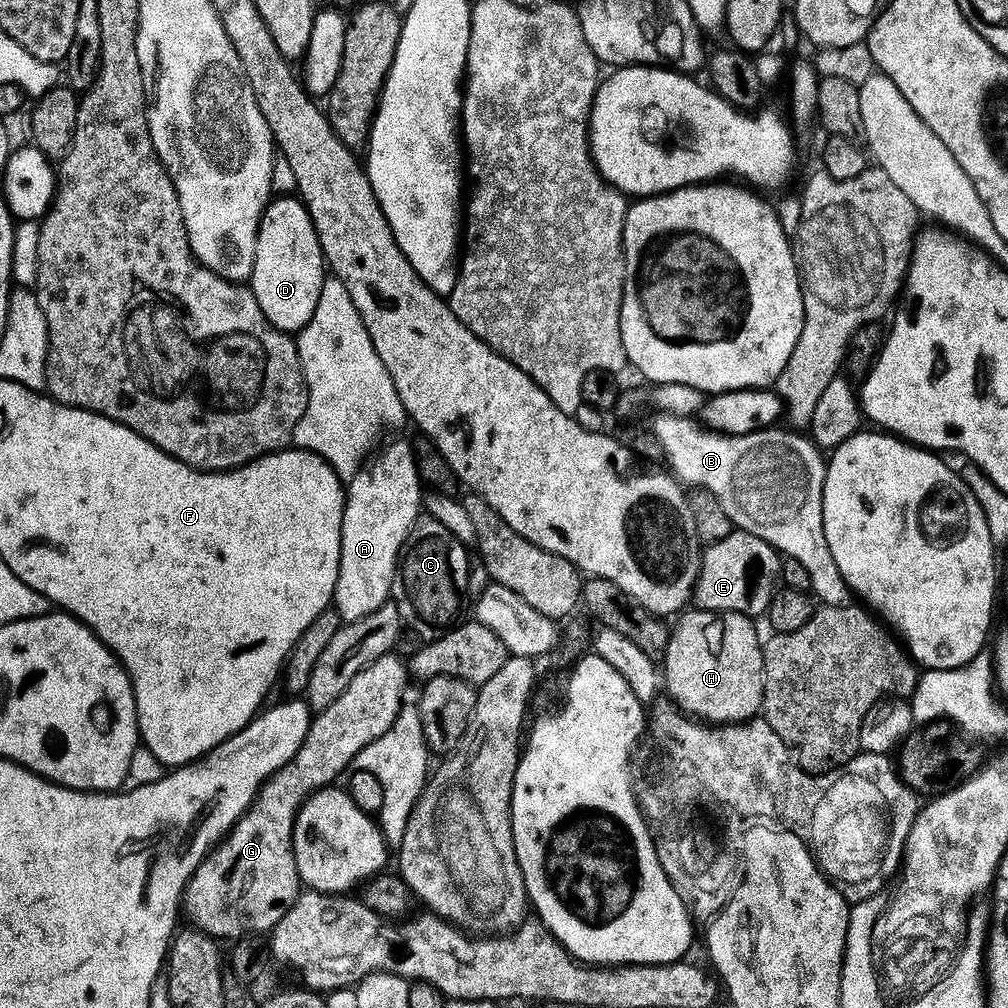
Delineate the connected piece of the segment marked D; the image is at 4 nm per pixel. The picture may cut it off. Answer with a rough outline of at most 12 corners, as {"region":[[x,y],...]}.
{"region":[[269,199],[250,287],[279,332],[314,318],[324,251],[304,201]]}

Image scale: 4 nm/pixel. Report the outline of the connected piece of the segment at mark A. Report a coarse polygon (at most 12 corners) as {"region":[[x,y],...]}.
{"region":[[409,441],[346,484],[334,597],[344,622],[390,600],[422,512]]}

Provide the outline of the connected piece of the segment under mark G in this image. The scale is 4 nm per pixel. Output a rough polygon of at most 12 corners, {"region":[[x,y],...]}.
{"region":[[370,662],[184,888],[210,937],[271,933],[302,891],[294,822],[398,718]]}

